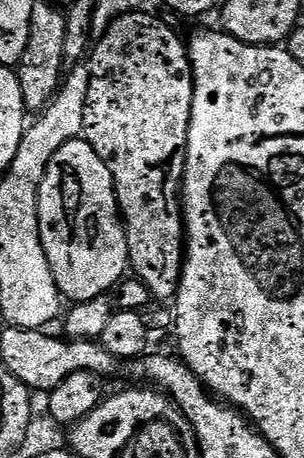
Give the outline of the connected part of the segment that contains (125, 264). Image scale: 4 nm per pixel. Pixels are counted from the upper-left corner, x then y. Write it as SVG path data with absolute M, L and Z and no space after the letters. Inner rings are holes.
M84 137L67 141L67 145L63 145L63 149L59 149L55 157L51 157L51 165L47 165L39 189L37 216L41 244L51 265L55 285L66 300L71 299L74 304L90 302L112 292L126 278L129 267L129 246L125 236L125 224L117 206L111 169L107 169L99 153L91 149L91 145Z

